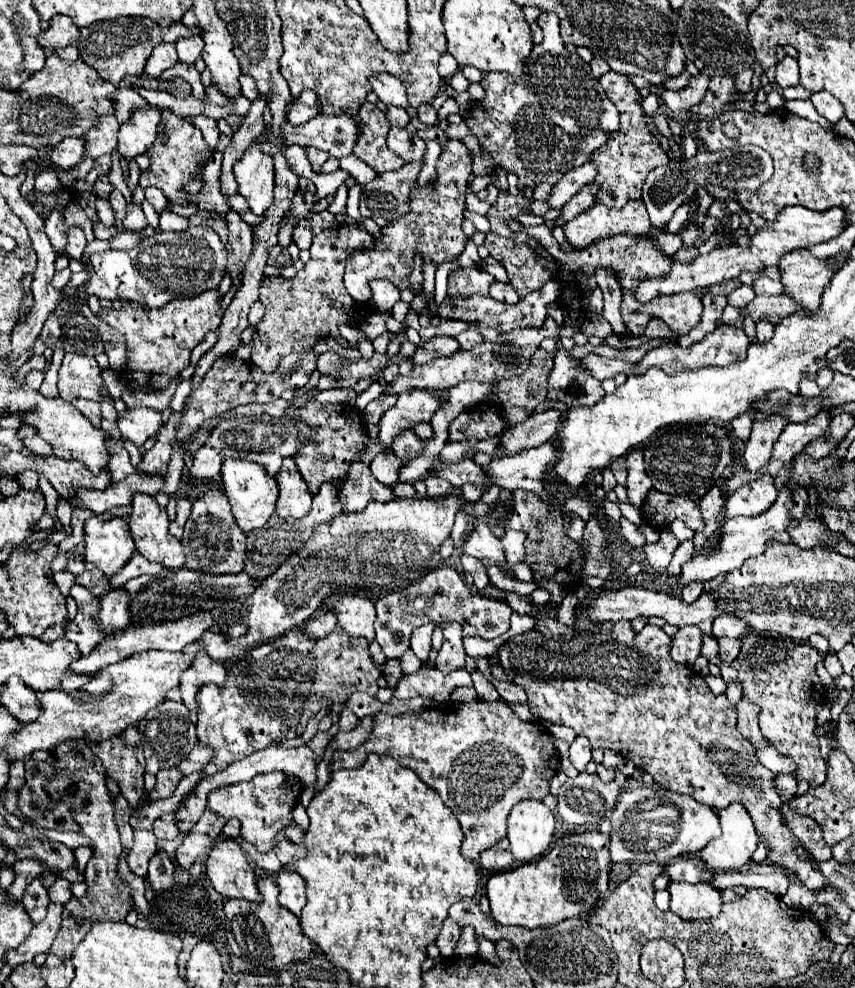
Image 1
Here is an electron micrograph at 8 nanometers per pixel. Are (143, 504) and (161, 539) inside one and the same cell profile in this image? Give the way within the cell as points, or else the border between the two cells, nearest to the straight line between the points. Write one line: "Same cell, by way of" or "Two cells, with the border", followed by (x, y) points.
Same cell, by way of (150, 519)

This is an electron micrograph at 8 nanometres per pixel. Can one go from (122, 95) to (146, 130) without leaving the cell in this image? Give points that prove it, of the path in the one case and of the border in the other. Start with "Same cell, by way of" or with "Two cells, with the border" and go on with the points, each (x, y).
Two cells, with the border (120, 124), (126, 123), (126, 120), (129, 120), (132, 117), (132, 112), (136, 108), (151, 108)

